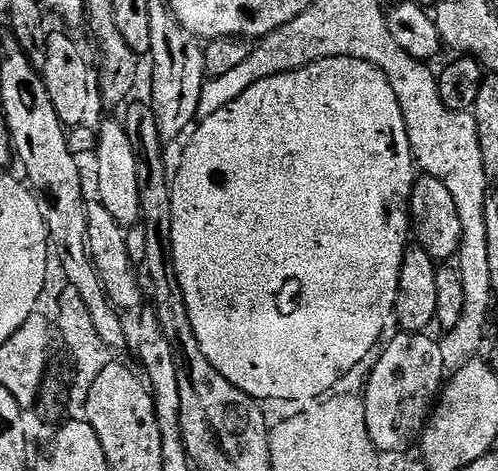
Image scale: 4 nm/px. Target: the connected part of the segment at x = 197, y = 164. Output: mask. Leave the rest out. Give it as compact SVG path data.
M328 57L304 65L294 72L281 72L248 86L240 98L216 110L216 114L201 117L200 123L189 136L190 141L178 164L178 173L173 173L170 184L172 258L188 318L204 358L208 358L208 362L212 362L212 366L216 366L216 370L220 370L220 374L232 382L232 386L259 402L314 402L325 397L341 372L352 371L377 346L386 328L386 319L391 319L394 310L400 266L408 247L406 236L408 240L412 232L410 192L416 179L414 152L408 142L408 130L400 102L388 78L366 61L352 57Z

